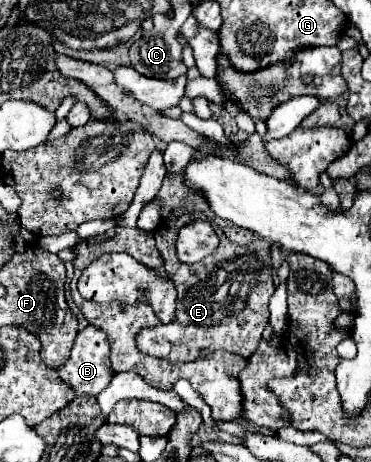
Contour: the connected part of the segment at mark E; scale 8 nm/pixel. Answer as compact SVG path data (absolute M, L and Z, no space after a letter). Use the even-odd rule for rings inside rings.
M186 216L162 222L156 230L156 248L164 258L168 276L176 286L176 314L170 324L142 328L136 334L136 346L140 352L166 358L168 362L200 360L212 356L216 350L226 350L242 358L250 358L260 344L262 330L268 324L268 300L274 294L272 266L270 266L270 242L254 240L252 244L238 246L230 242L220 230L220 244L214 254L206 256L198 264L184 264L176 256L176 236L186 226ZM246 284L246 292L242 286Z

